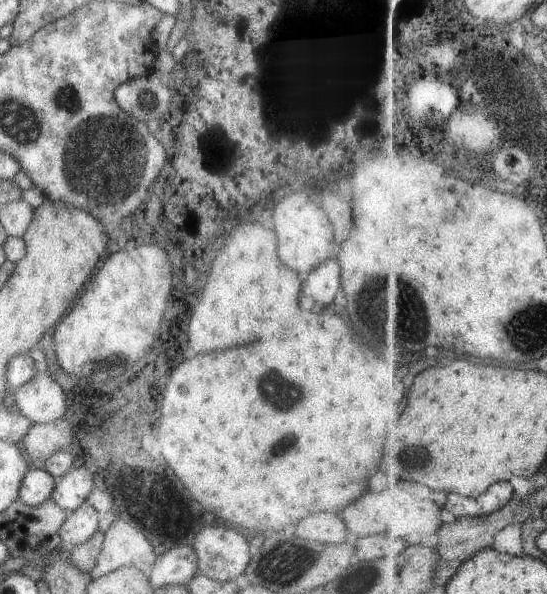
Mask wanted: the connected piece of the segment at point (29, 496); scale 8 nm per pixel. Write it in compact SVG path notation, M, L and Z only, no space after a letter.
M30 468L22 478L17 500L27 506L37 506L49 499L56 479L43 469Z

